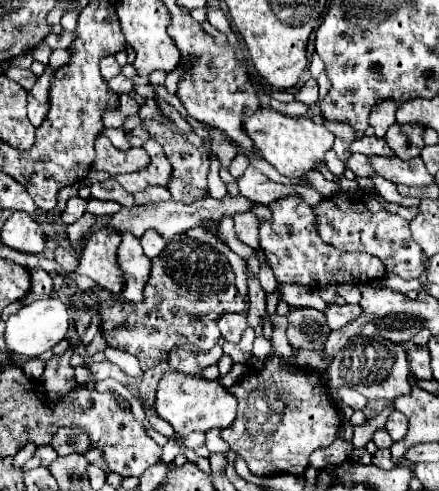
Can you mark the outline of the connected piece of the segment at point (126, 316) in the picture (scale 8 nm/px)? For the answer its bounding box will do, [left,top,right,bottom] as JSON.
[100,238,248,370]

